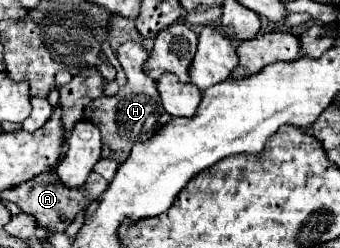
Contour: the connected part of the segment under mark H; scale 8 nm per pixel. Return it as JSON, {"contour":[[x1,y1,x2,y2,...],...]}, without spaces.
{"contour":[[123,43,117,49,117,59,127,75,127,85,119,89,115,97,99,97,85,107,85,119,95,123,103,137,103,157,115,159,123,163,129,157,131,147,137,141,147,141,161,127,165,109,161,107,161,99,157,95,155,81,143,73,143,63,147,59,147,51,139,43]]}

